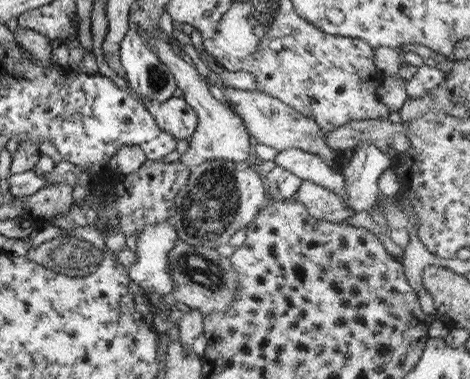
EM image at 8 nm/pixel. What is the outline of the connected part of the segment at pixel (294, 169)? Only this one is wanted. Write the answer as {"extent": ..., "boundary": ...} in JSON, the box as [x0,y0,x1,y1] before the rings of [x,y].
{"extent":[273,148,345,197],"boundary":[[[297,148],[281,150],[276,154],[273,163],[300,180],[307,180],[330,189],[338,196],[345,197],[343,173],[333,172],[317,155]]]}

